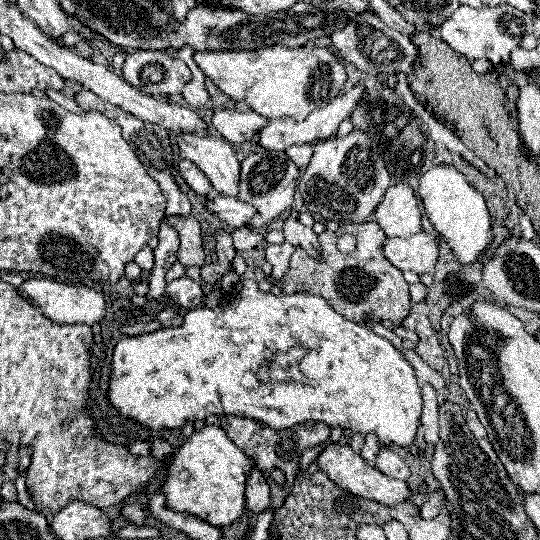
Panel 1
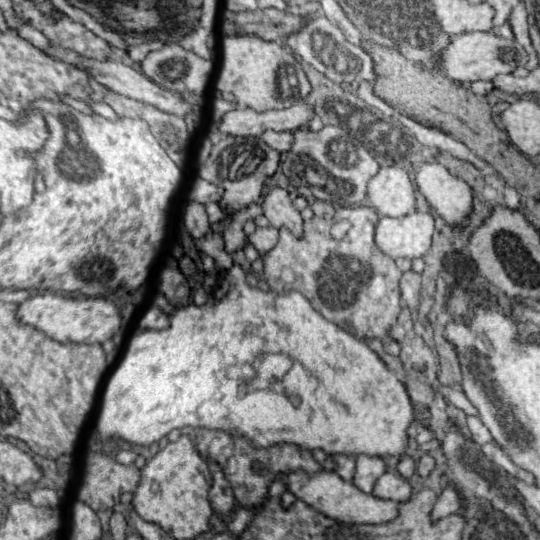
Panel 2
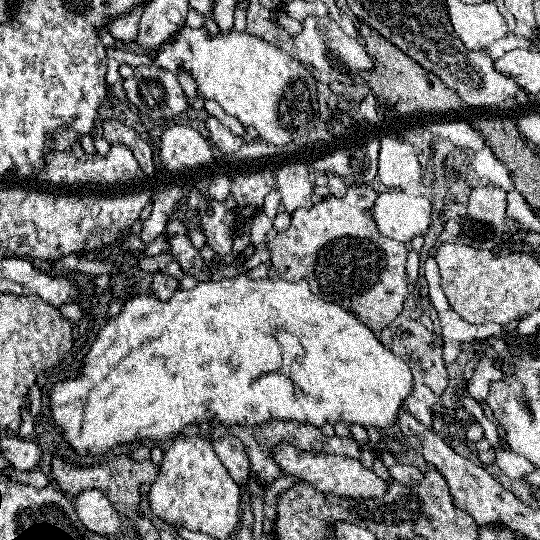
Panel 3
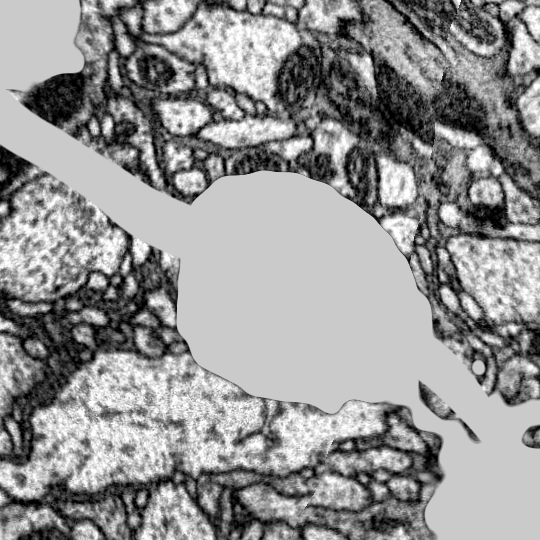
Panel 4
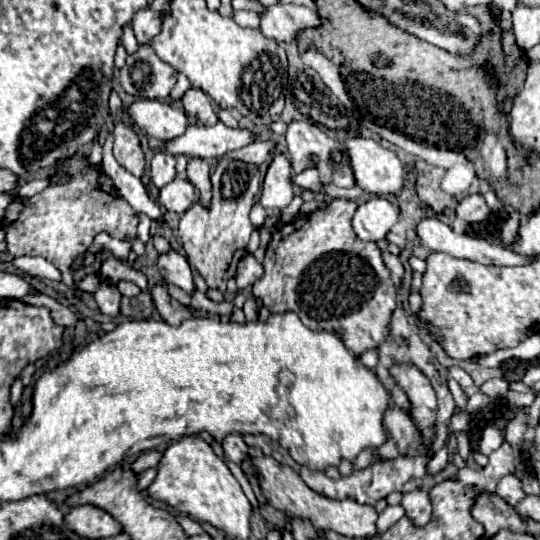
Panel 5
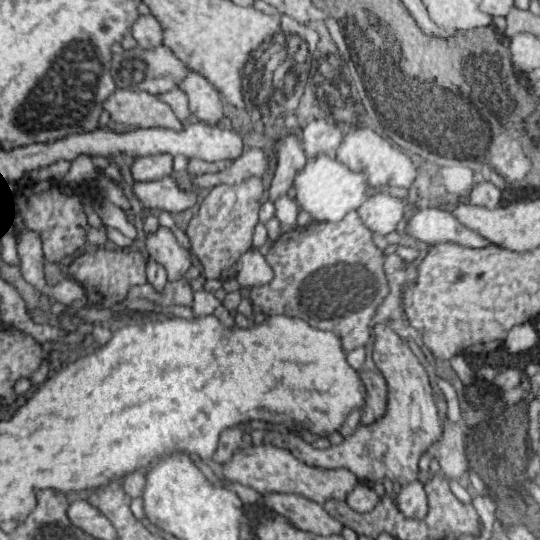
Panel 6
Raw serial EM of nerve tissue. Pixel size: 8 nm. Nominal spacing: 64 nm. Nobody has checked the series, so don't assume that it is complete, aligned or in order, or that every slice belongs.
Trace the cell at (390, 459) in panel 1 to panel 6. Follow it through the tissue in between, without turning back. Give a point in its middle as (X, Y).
(412, 502)

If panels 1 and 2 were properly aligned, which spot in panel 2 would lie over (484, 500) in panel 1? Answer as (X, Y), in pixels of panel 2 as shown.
(493, 502)

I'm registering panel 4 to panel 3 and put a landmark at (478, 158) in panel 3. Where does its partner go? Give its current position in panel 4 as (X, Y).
(482, 157)

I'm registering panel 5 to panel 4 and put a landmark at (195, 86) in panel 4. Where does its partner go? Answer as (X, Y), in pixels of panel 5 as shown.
(177, 90)

